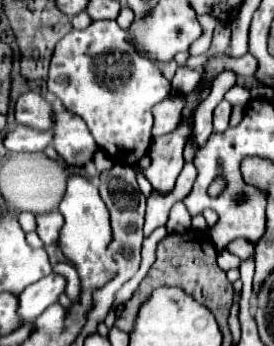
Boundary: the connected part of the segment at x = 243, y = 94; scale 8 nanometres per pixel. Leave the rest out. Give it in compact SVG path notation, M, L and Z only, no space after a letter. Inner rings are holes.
M232 86L228 92L226 92L226 96L224 96L232 106L236 106L236 104L246 104L248 100L250 100L250 90L246 88L246 86Z

